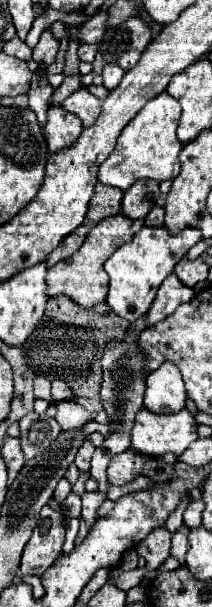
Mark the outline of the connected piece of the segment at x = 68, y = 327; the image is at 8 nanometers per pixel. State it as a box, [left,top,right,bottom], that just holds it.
[20,296,130,398]

